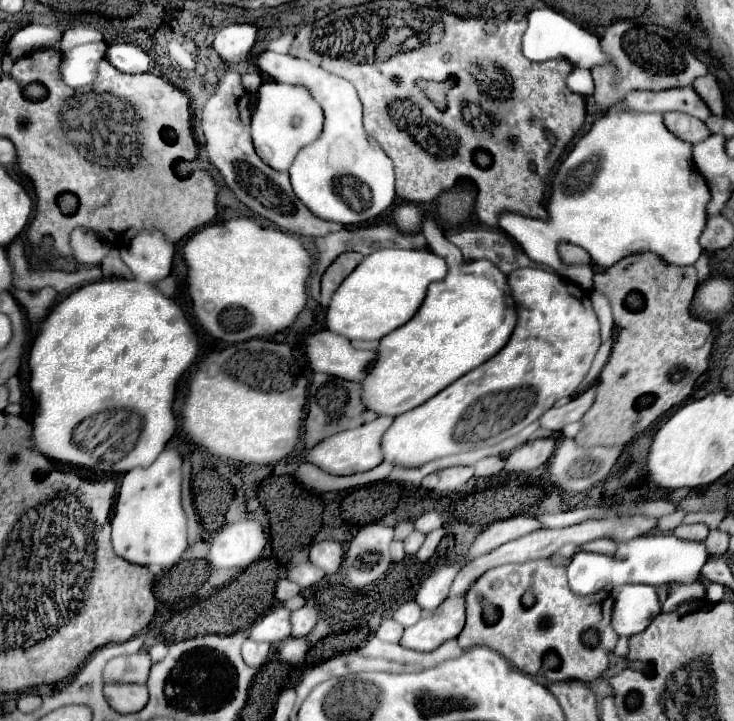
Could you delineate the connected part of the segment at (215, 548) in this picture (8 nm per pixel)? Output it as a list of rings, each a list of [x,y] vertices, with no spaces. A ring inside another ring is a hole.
[[[241,520],[225,524],[211,534],[209,564],[213,568],[239,568],[245,570],[255,560],[263,558],[269,544],[269,536],[257,520]]]

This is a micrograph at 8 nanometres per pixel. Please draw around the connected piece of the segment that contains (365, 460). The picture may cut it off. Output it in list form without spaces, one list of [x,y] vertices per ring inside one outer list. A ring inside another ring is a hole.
[[[379,416],[377,420],[359,426],[357,430],[345,430],[341,434],[335,434],[333,438],[325,438],[321,446],[315,446],[309,450],[307,460],[313,462],[315,466],[321,466],[321,470],[329,470],[329,474],[357,474],[357,472],[367,472],[383,462],[383,450],[381,450],[381,438],[387,432],[387,428],[393,424],[393,416]]]

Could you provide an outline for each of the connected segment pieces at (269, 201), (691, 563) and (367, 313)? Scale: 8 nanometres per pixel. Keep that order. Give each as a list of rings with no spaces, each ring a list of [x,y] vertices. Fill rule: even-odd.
[[[227,70],[217,84],[217,92],[207,100],[203,108],[201,126],[207,138],[205,150],[213,166],[225,178],[225,184],[235,192],[235,196],[249,206],[253,212],[271,220],[285,232],[293,232],[299,236],[327,236],[331,232],[341,230],[341,224],[323,220],[315,216],[293,192],[289,174],[277,172],[267,166],[255,152],[251,142],[251,110],[247,102],[247,90],[241,84],[241,74],[235,70]]]
[[[655,534],[655,536],[641,536],[629,542],[621,542],[617,552],[613,556],[607,554],[593,554],[579,550],[569,568],[569,586],[575,594],[587,596],[593,592],[599,592],[601,588],[613,588],[621,584],[671,584],[671,582],[695,582],[699,578],[699,572],[703,564],[707,562],[709,552],[705,548],[705,542],[693,542],[693,540],[681,540],[673,534]]]
[[[383,248],[369,254],[339,286],[333,294],[329,310],[327,310],[327,328],[335,334],[341,334],[349,340],[381,340],[383,336],[397,330],[397,326],[407,324],[425,300],[427,286],[433,280],[443,280],[447,274],[447,264],[443,258],[433,254],[431,250],[395,250]]]

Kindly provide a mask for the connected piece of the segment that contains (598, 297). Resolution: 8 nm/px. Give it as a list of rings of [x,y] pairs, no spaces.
[[[591,292],[591,304],[593,304],[593,310],[597,312],[597,318],[599,318],[599,324],[601,324],[601,338],[607,340],[613,332],[611,304],[609,304],[607,296],[601,294],[601,292]]]

